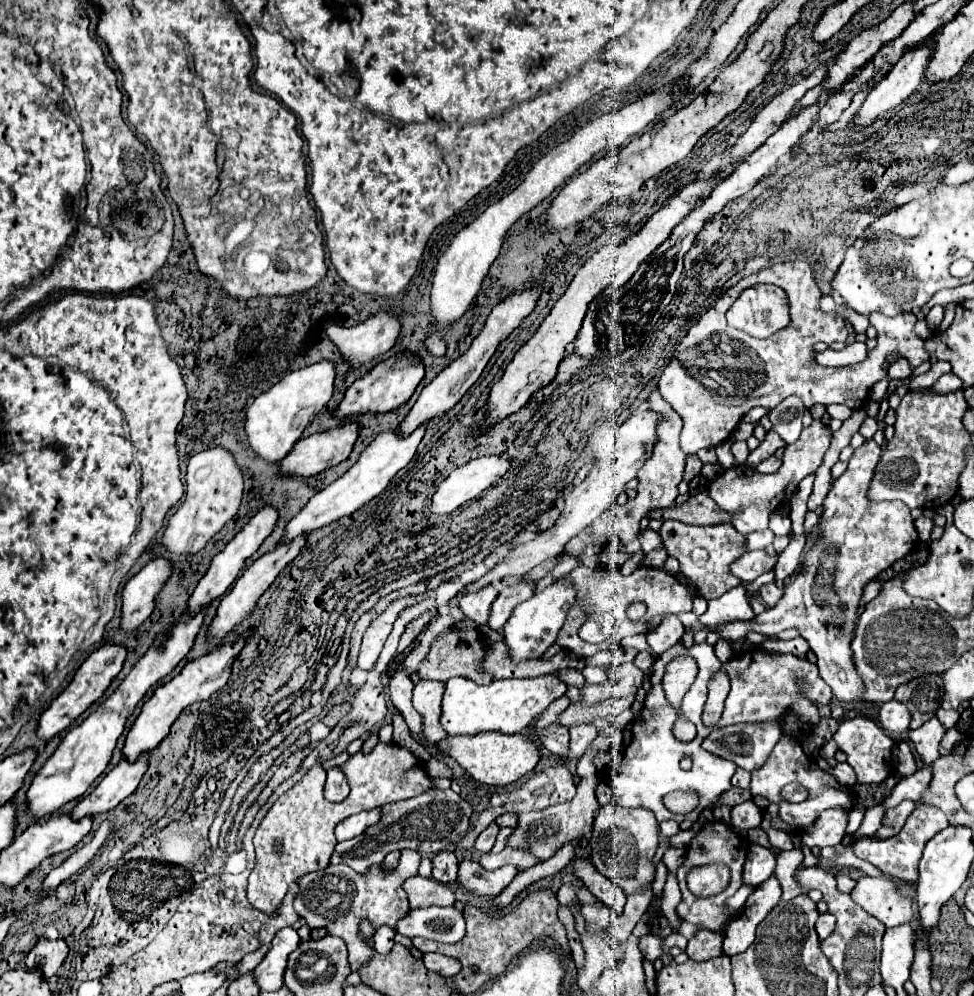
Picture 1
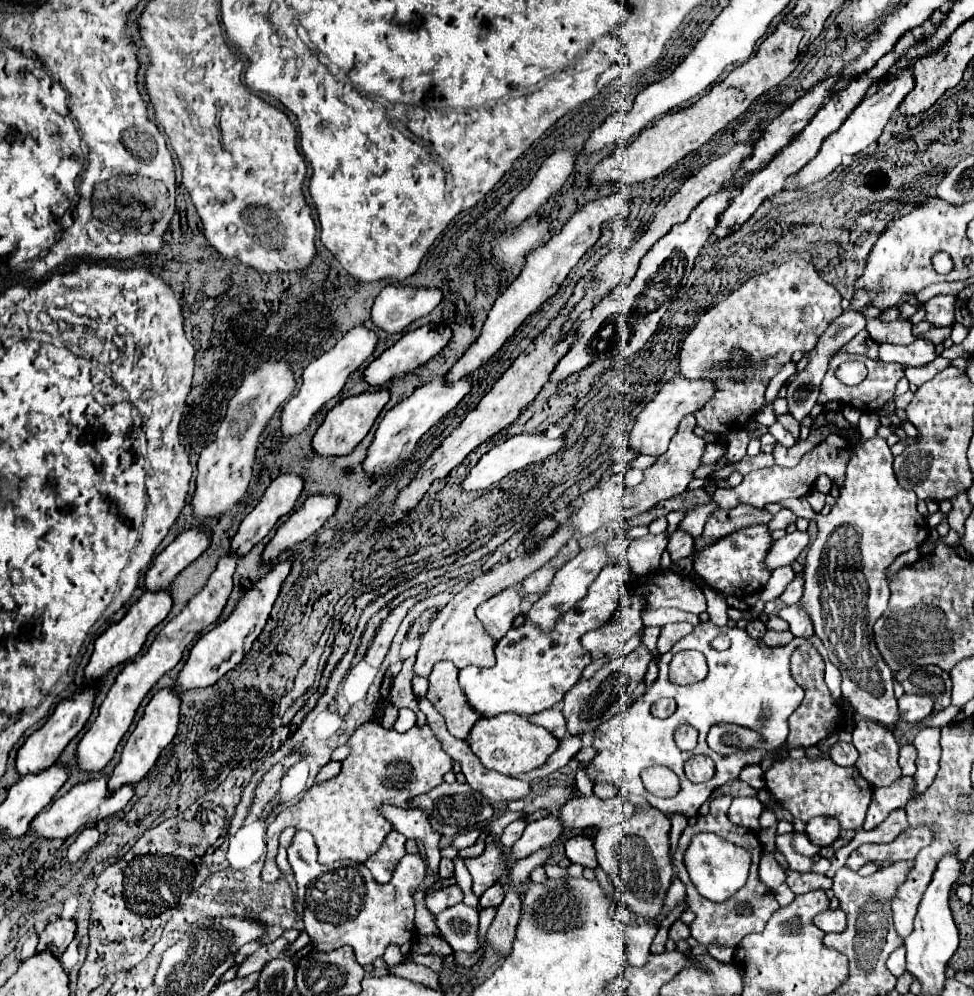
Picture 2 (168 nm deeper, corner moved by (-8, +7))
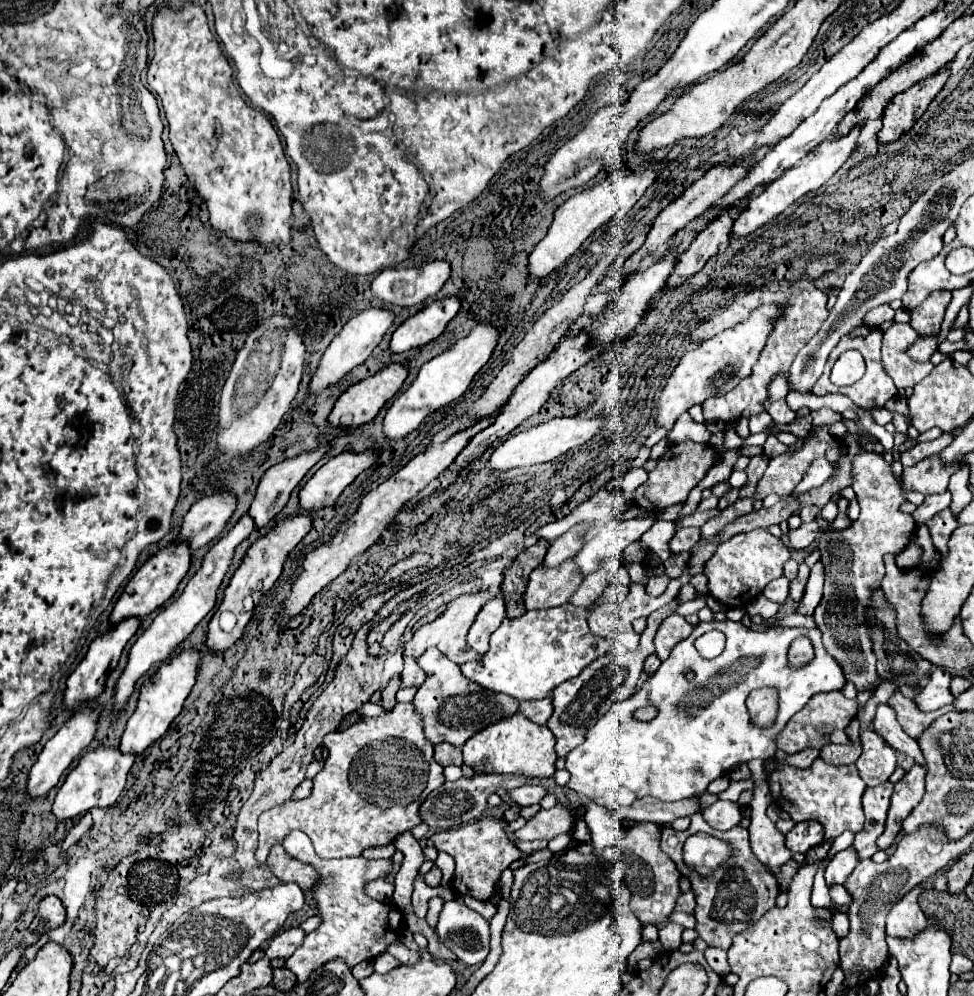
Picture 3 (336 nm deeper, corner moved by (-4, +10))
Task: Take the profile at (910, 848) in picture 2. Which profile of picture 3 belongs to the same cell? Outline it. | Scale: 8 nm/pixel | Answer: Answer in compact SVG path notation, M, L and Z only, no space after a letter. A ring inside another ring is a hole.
M850 846L850 848L846 848L846 850L842 850L842 852L838 852L832 860L830 860L830 864L828 864L828 868L826 868L826 884L844 884L844 880L848 878L848 874L856 868L856 864L858 864L858 852L854 850L854 846Z

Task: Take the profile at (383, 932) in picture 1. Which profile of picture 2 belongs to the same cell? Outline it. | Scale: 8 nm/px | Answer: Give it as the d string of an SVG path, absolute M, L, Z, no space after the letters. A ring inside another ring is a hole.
M390 945L390 947L386 949L386 953L384 953L384 961L386 961L386 965L390 965L390 967L400 965L400 963L404 961L404 957L402 957L402 953L400 953L400 947Z

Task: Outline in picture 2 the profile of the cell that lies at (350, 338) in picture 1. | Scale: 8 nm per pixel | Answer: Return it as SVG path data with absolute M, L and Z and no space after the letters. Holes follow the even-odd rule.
M386 285L372 307L372 321L386 333L400 333L414 319L428 315L442 301L438 287L400 287Z

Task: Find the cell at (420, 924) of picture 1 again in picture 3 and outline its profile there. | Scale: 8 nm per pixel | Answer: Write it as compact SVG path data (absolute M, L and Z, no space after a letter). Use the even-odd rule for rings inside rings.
M456 900L444 904L436 932L440 942L468 966L480 964L488 956L488 920Z

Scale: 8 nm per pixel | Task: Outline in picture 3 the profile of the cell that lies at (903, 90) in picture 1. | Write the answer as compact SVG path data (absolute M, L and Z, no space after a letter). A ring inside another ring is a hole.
M858 124L854 126L846 136L838 136L838 134L832 134L830 138L826 138L826 142L818 144L814 150L810 150L810 154L806 154L796 166L788 168L778 180L774 180L772 184L766 186L766 190L762 190L758 196L752 198L750 206L746 210L742 210L742 214L738 214L736 222L734 222L734 228L732 228L732 236L748 236L750 232L754 232L756 228L764 226L766 222L770 222L772 218L776 218L780 212L784 212L794 200L798 200L800 196L808 194L808 192L816 192L822 184L826 184L832 174L850 158L850 154L854 152L856 148L856 142L858 142L858 136L862 132L862 126L864 124Z

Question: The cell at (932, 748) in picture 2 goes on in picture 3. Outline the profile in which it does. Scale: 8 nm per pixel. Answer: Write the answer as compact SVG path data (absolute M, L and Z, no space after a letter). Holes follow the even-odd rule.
M914 762L914 766L906 772L906 776L900 782L896 782L896 788L894 788L894 794L892 794L892 804L890 804L890 810L888 810L886 830L884 830L882 838L878 838L880 850L886 850L892 844L896 834L902 830L902 820L922 800L926 774L928 774L926 768L918 762Z

